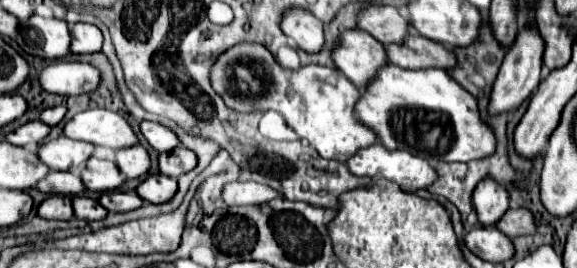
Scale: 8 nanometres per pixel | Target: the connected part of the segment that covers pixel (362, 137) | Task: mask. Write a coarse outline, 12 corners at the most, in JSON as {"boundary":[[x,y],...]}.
{"boundary":[[263,45],[217,59],[231,109],[277,109],[325,159],[379,141],[339,69],[289,73]]}

